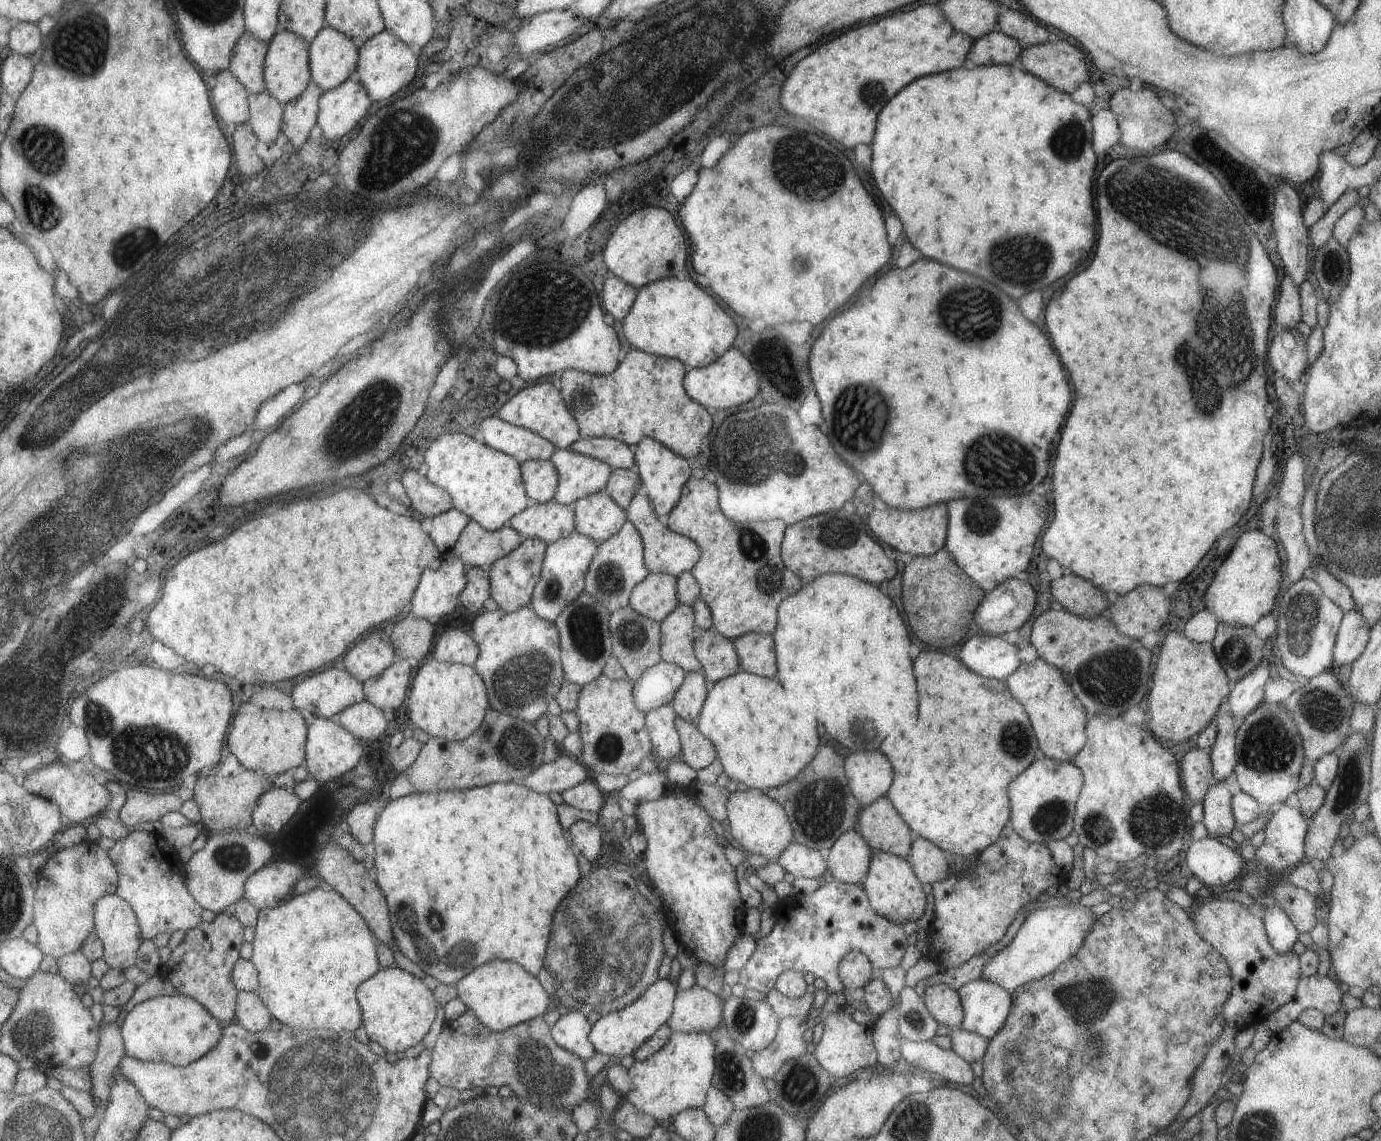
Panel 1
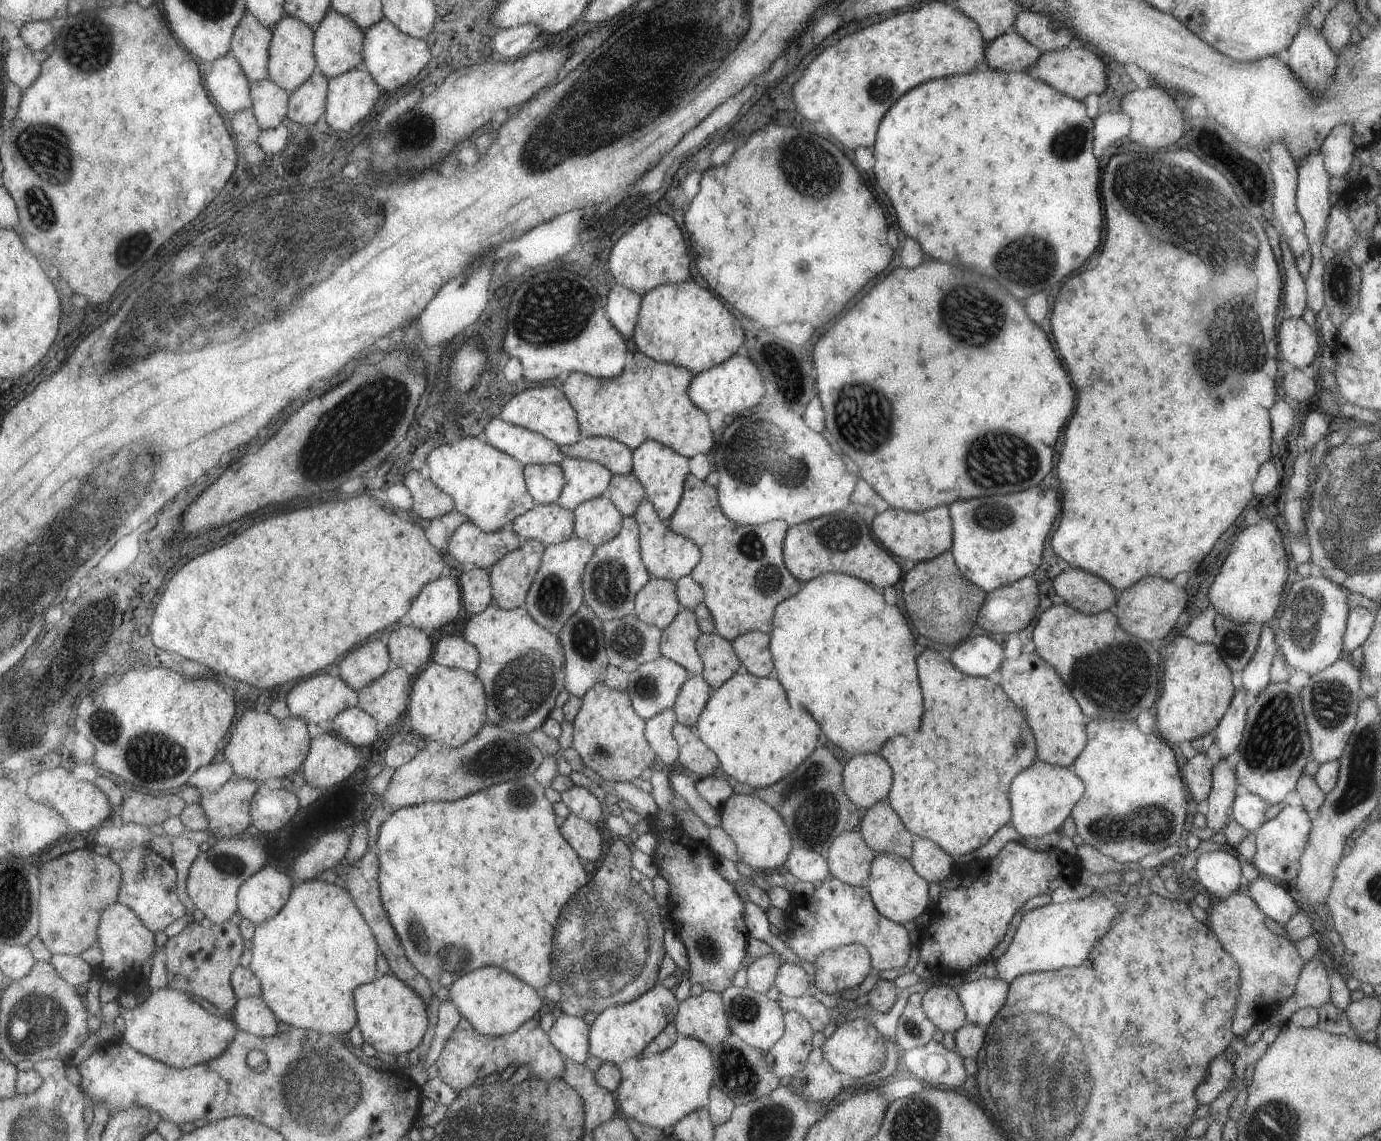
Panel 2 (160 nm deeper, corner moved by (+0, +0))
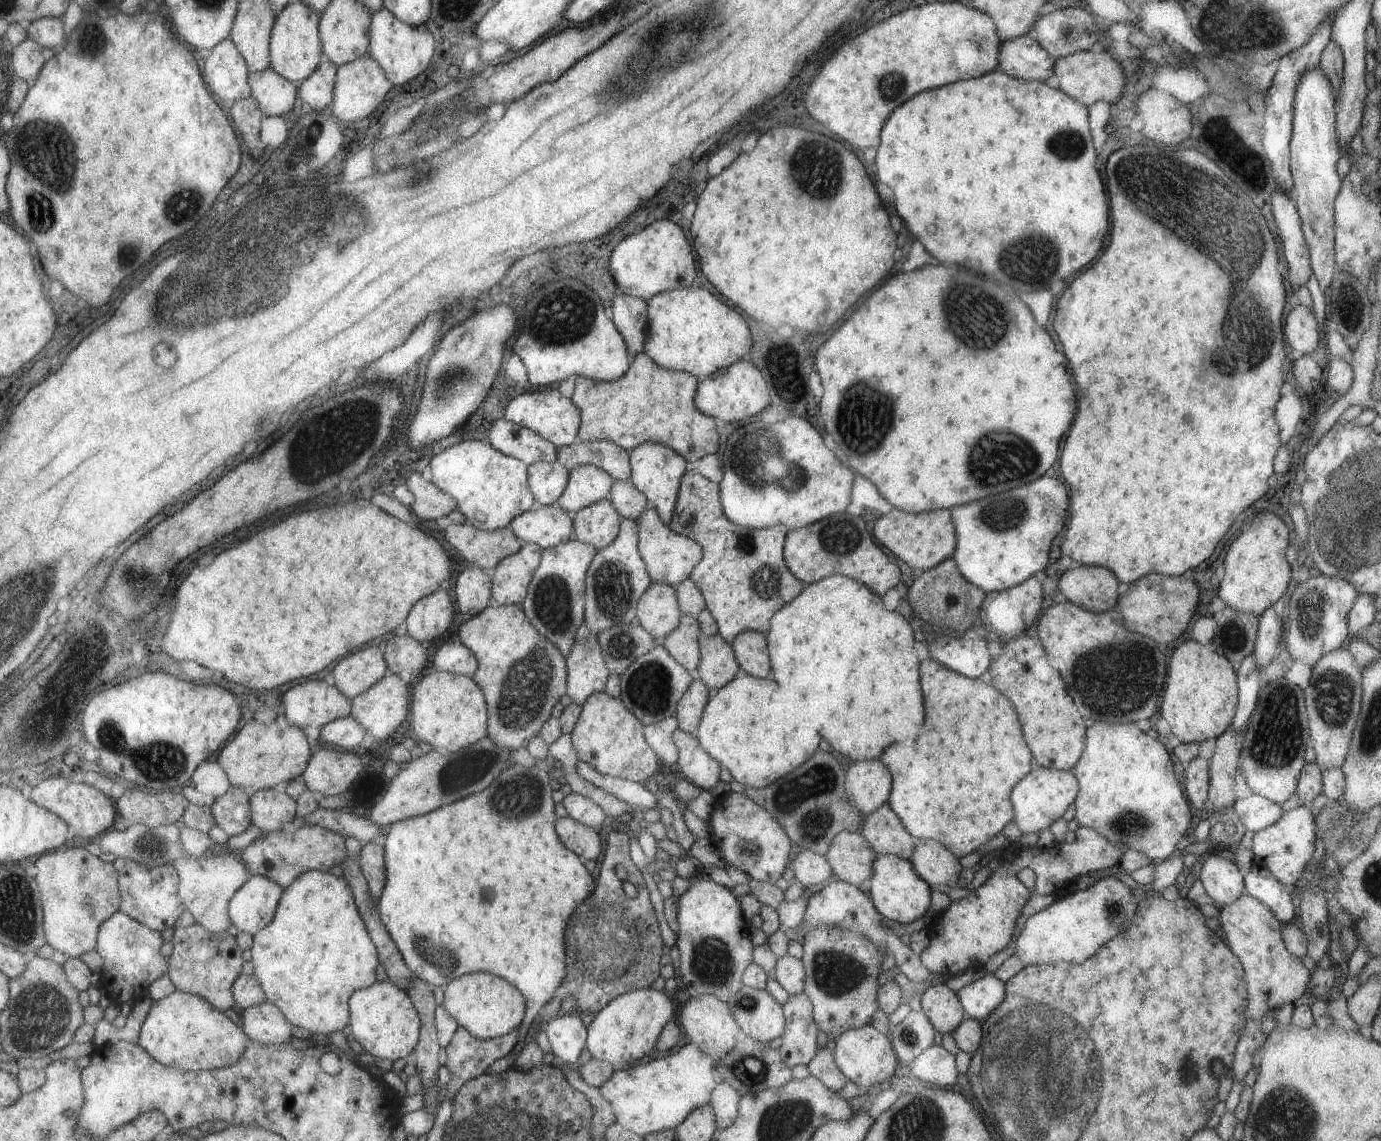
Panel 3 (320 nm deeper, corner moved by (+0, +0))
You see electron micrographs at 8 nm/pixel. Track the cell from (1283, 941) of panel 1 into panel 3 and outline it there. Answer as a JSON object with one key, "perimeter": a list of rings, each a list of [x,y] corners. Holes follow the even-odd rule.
{"perimeter":[[[1257,864],[1242,873],[1245,893],[1267,906],[1280,923],[1287,924],[1293,920],[1292,892],[1284,884]]]}

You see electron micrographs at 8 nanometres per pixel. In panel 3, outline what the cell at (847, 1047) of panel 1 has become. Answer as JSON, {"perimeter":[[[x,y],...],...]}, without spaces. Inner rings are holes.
{"perimeter":[[[871,1025],[849,1029],[838,1036],[832,1057],[839,1070],[862,1091],[868,1090],[873,1084],[880,1085],[883,1080],[892,1080],[895,1077],[895,1066],[898,1061],[889,1036],[877,1031]]]}

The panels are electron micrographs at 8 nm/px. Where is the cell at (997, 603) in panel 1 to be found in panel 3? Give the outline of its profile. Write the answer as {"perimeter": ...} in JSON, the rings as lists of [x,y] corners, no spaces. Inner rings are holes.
{"perimeter":[[[1030,576],[1017,586],[999,592],[984,593],[978,618],[987,630],[991,630],[997,635],[1006,636],[1007,639],[1012,639],[1033,624],[1037,614],[1039,614],[1039,608],[1041,608],[1041,598],[1043,598],[1041,584],[1034,576]]]}

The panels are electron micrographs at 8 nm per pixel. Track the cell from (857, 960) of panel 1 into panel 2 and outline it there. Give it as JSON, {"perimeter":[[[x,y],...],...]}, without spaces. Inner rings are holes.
{"perimeter":[[[857,944],[825,950],[811,966],[813,976],[810,979],[815,988],[834,997],[843,990],[860,986],[872,970],[867,950]]]}

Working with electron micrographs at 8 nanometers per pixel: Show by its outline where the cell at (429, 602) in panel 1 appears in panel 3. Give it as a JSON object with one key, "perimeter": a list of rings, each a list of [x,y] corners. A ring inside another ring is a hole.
{"perimeter":[[[447,587],[421,597],[409,610],[405,619],[406,634],[420,644],[428,645],[439,638],[453,620],[453,599]]]}

